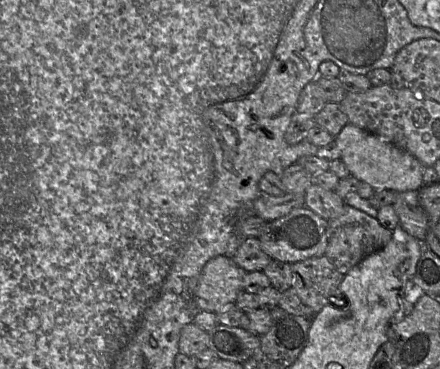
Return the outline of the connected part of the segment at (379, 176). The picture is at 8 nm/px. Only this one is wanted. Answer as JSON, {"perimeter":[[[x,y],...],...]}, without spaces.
{"perimeter":[[[351,123],[346,124],[335,137],[341,152],[341,160],[351,175],[367,183],[374,190],[385,189],[395,192],[418,191],[423,186],[424,166],[409,152],[393,143],[367,132]]]}

